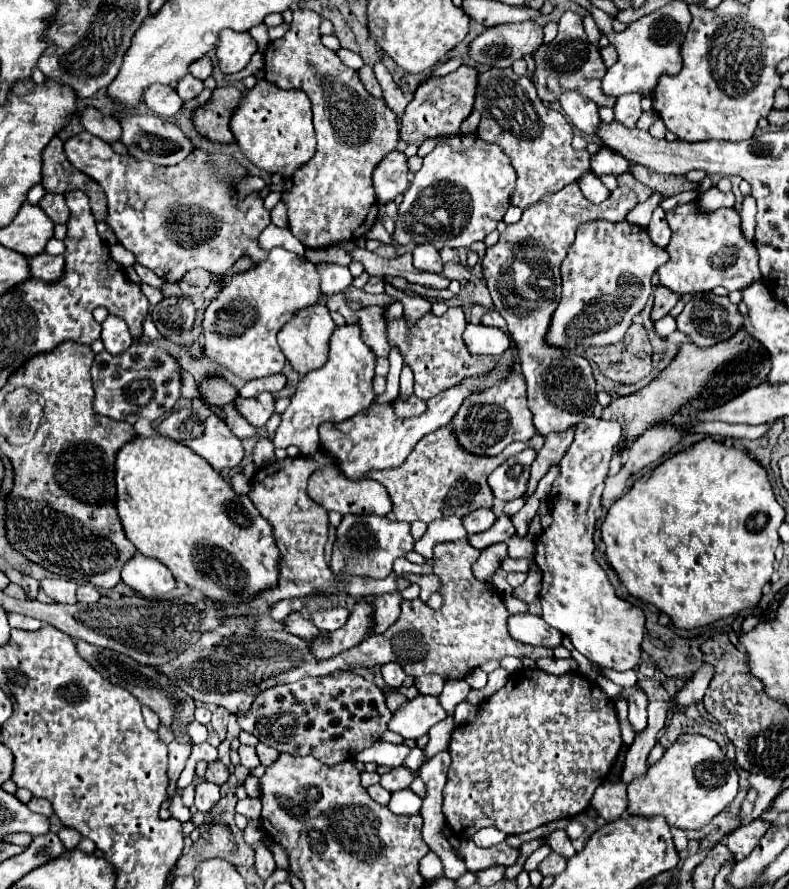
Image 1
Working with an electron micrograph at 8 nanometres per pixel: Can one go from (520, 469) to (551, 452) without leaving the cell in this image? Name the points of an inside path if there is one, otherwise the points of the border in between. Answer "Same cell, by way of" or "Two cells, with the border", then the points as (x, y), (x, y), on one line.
Two cells, with the border (525, 496), (525, 493), (528, 489), (531, 467), (532, 464), (537, 460), (537, 451)

